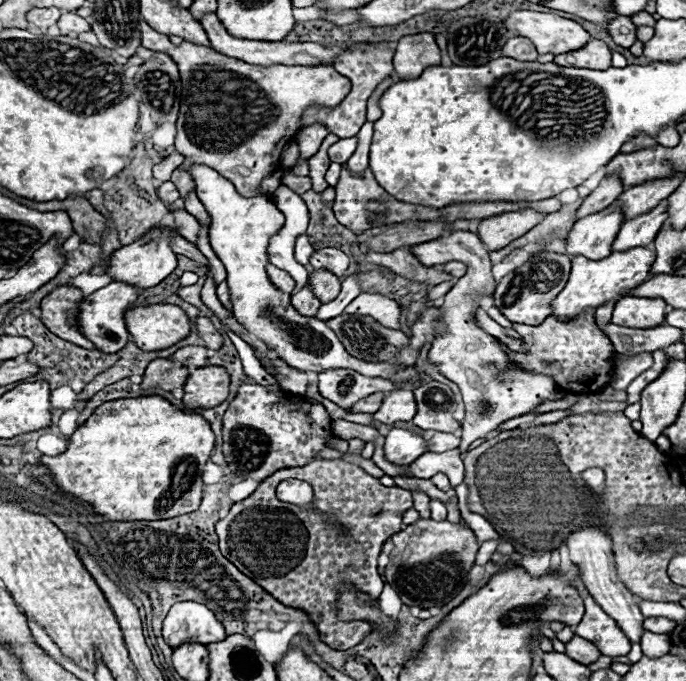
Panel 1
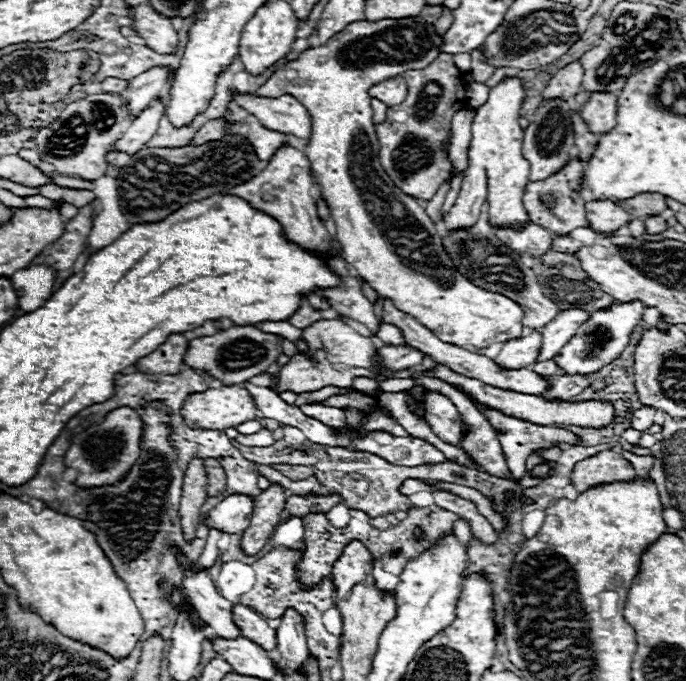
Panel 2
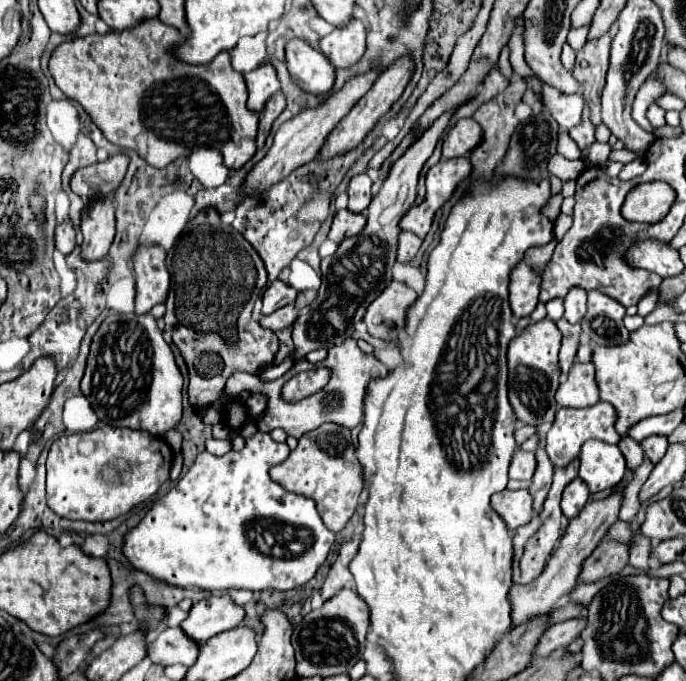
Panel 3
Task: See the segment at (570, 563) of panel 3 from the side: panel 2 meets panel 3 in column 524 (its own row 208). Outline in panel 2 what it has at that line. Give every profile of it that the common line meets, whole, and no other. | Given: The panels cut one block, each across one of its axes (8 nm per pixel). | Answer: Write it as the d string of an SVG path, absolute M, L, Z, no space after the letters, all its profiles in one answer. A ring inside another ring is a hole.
M592 200L586 202L586 216L596 232L614 232L622 224L630 222L630 216L626 210L616 206L612 200Z

